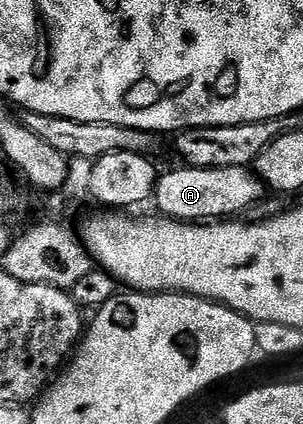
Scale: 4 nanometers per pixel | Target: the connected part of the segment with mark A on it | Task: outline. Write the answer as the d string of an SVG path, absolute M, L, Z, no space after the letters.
M180 166L160 177L155 193L156 211L171 220L186 222L217 222L222 218L237 218L248 213L254 204L266 199L264 181L252 167L191 168Z

